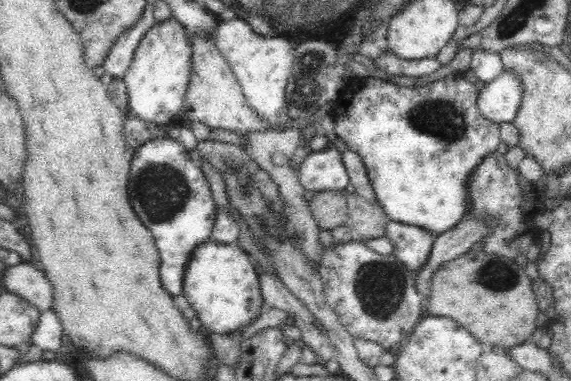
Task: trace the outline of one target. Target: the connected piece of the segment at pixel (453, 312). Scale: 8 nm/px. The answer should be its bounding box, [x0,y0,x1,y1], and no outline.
[425,250,539,348]

